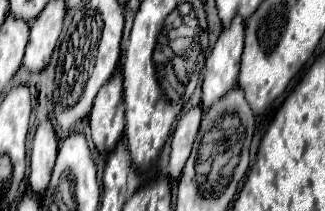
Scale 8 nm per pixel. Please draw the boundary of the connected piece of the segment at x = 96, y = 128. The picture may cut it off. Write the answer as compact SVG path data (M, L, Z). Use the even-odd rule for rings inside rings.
M117 70L113 78L99 90L89 114L91 138L101 156L107 156L119 142L125 128L123 76Z

